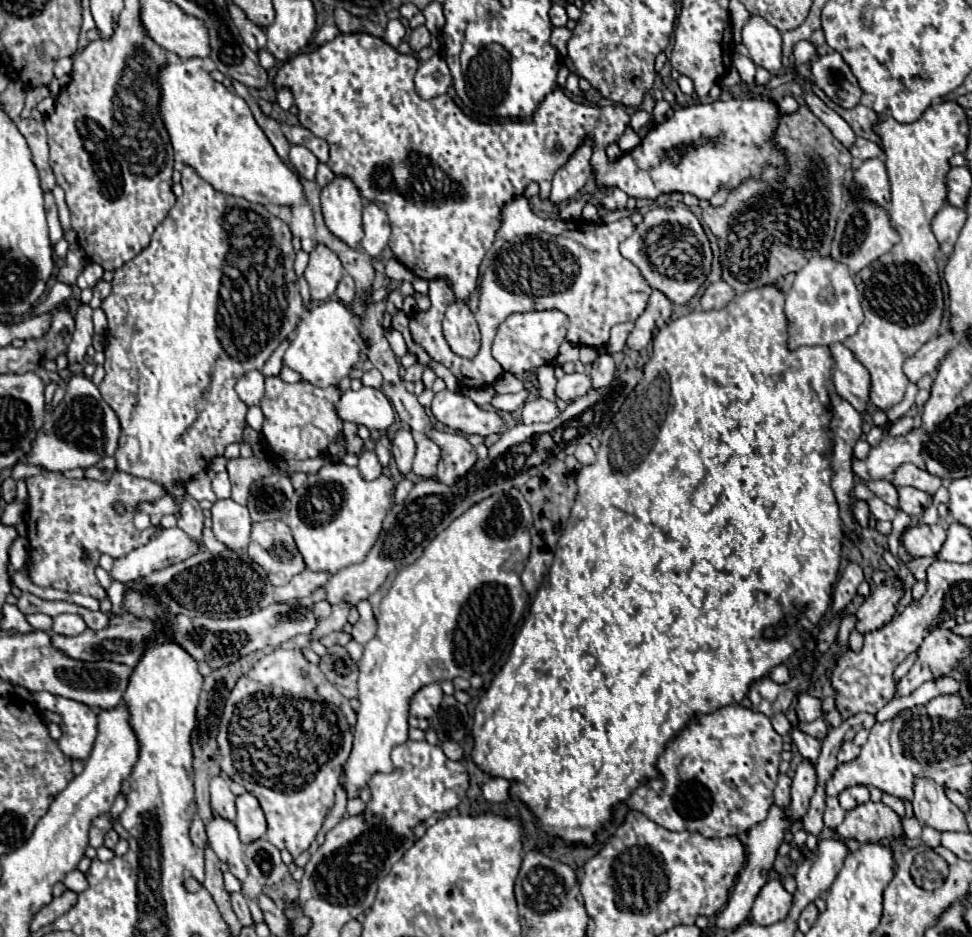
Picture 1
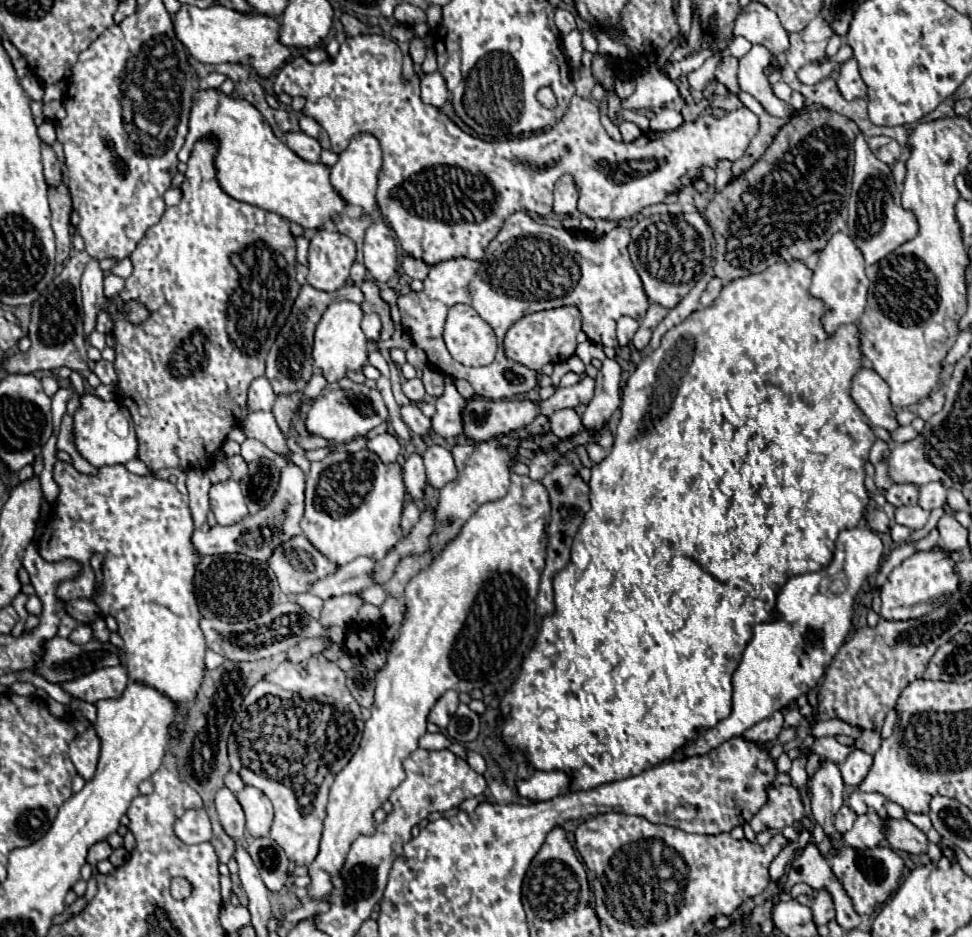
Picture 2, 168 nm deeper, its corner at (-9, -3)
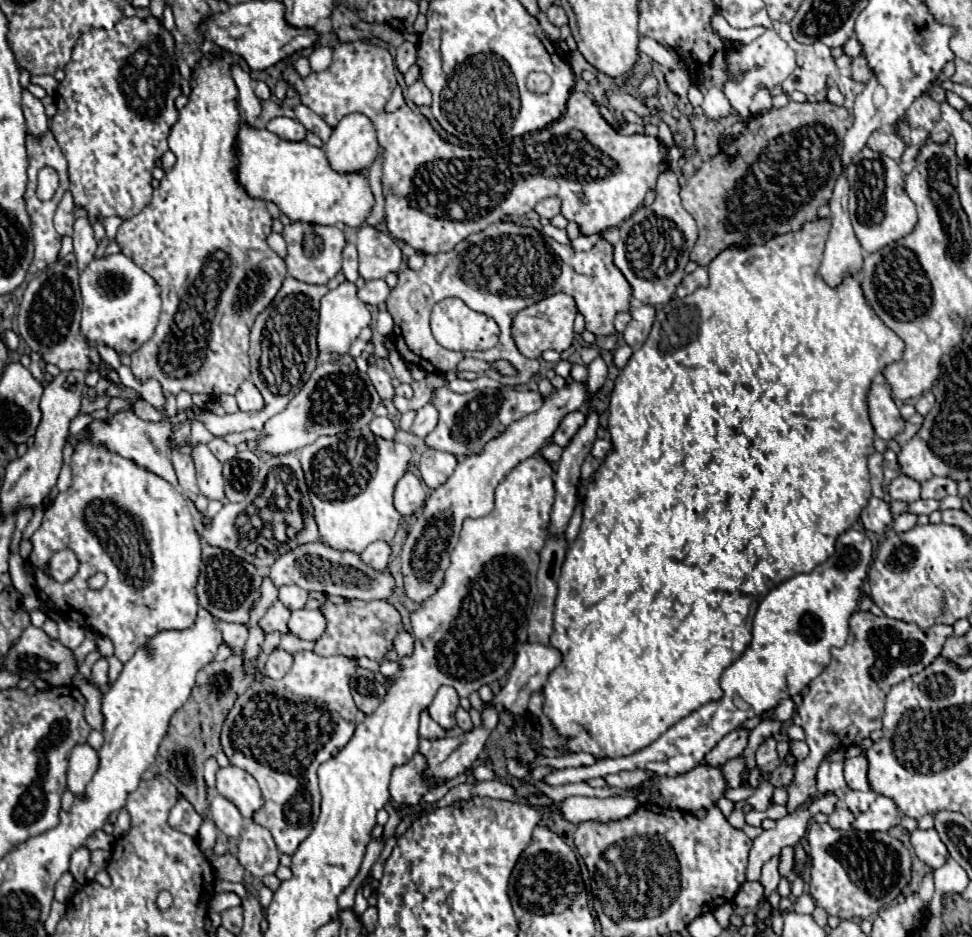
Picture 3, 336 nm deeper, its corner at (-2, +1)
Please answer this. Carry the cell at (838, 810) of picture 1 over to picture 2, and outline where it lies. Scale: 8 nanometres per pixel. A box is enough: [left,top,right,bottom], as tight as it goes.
[835,805,857,833]

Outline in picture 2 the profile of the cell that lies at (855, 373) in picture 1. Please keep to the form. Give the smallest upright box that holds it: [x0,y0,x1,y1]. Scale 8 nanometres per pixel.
[851,367,895,431]

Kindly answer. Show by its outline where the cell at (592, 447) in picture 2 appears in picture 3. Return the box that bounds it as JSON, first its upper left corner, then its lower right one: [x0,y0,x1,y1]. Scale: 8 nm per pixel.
[592,439,612,459]

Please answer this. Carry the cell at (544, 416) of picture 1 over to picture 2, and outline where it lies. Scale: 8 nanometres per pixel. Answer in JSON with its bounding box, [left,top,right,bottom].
[547,409,583,439]

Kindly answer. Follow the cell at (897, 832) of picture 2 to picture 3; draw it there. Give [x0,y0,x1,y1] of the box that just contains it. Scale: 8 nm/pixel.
[910,829,948,869]

